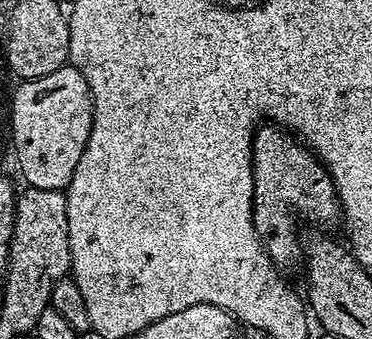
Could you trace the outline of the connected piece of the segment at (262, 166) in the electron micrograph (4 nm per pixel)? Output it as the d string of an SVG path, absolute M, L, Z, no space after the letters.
M263 123L254 130L255 231L265 253L275 265L285 267L300 257L298 220L330 221L340 213L338 192L326 166L314 150L295 134L273 124Z

